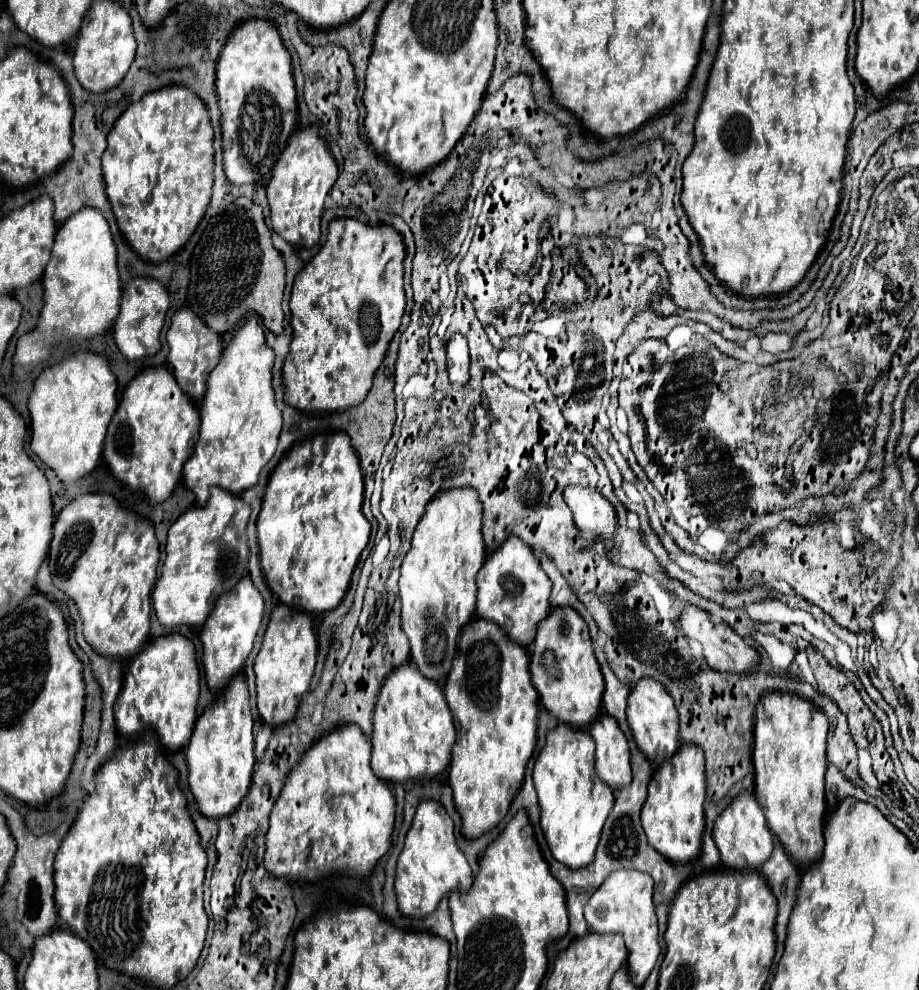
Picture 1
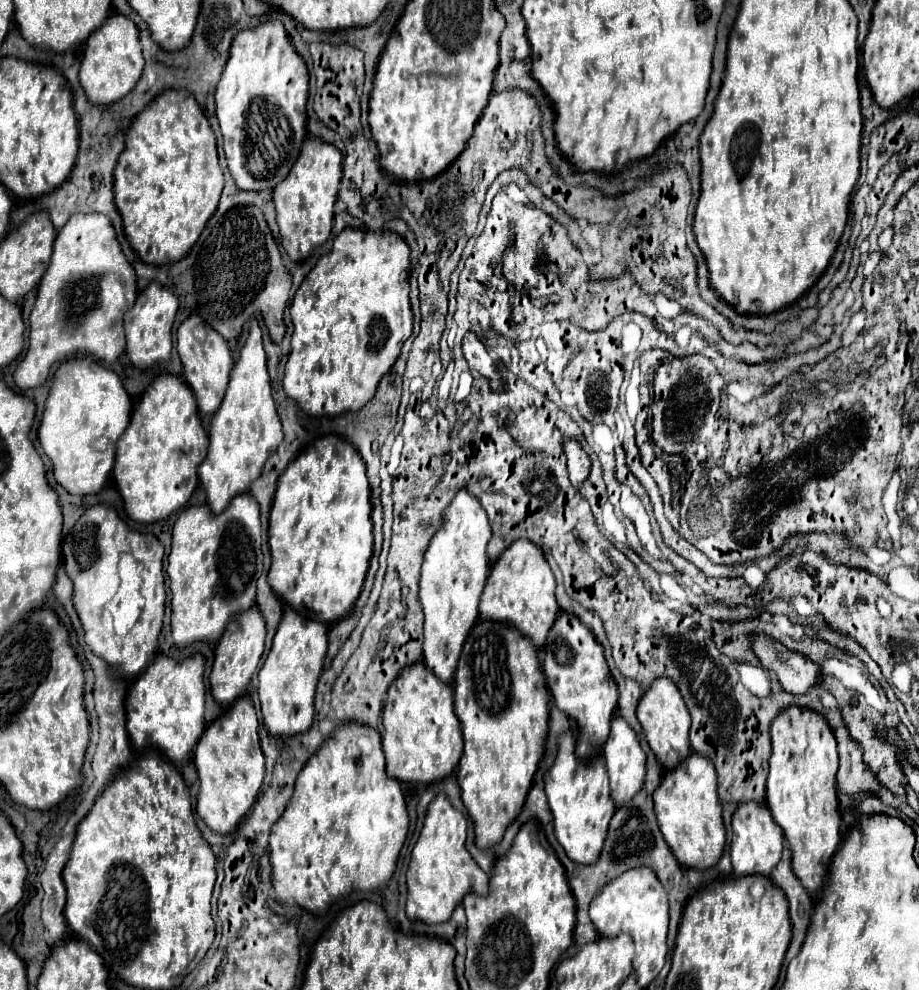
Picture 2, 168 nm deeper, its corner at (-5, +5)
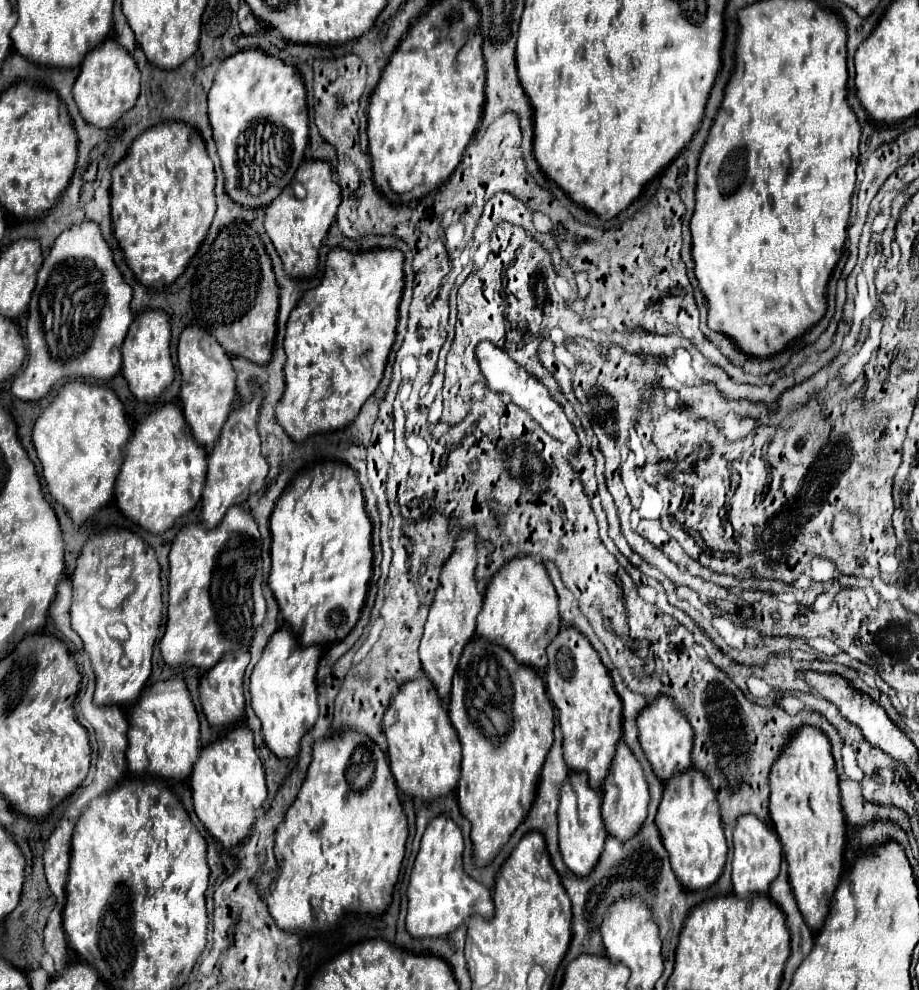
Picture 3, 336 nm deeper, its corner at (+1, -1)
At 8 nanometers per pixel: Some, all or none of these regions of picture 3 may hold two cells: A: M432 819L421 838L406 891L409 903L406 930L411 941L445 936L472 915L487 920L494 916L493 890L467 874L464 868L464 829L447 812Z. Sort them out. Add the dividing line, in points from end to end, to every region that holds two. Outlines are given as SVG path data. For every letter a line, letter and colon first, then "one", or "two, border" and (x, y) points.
A: one

